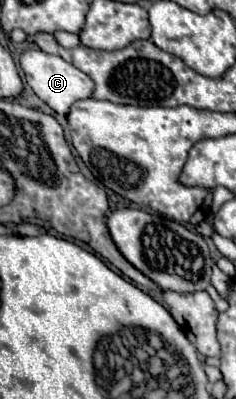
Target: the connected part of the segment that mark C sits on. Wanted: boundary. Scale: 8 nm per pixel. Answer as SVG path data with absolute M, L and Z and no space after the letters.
M29 47L21 53L19 63L21 63L25 79L31 85L31 89L35 91L35 95L61 115L67 115L71 103L91 97L91 87L93 87L91 79L83 71L79 71L75 65L67 63L65 59L61 59L57 55L45 53L39 47Z

